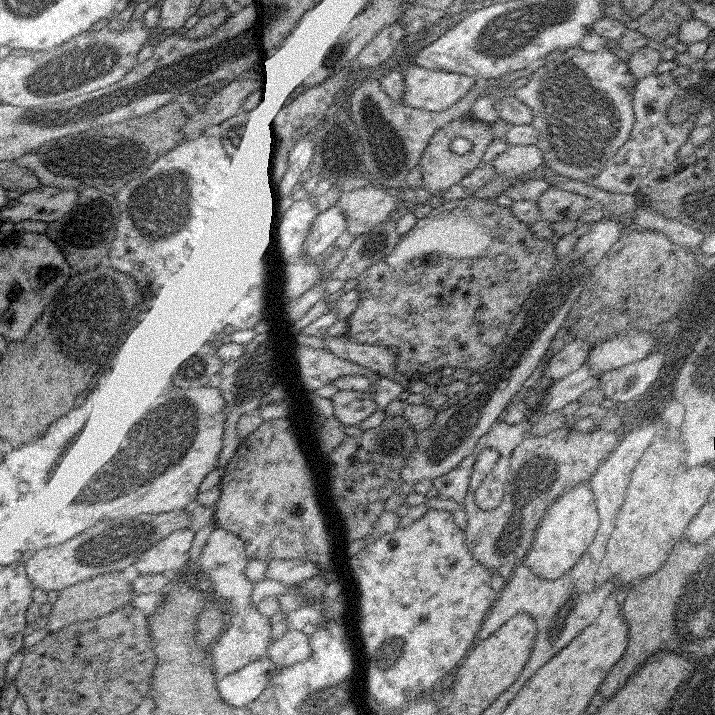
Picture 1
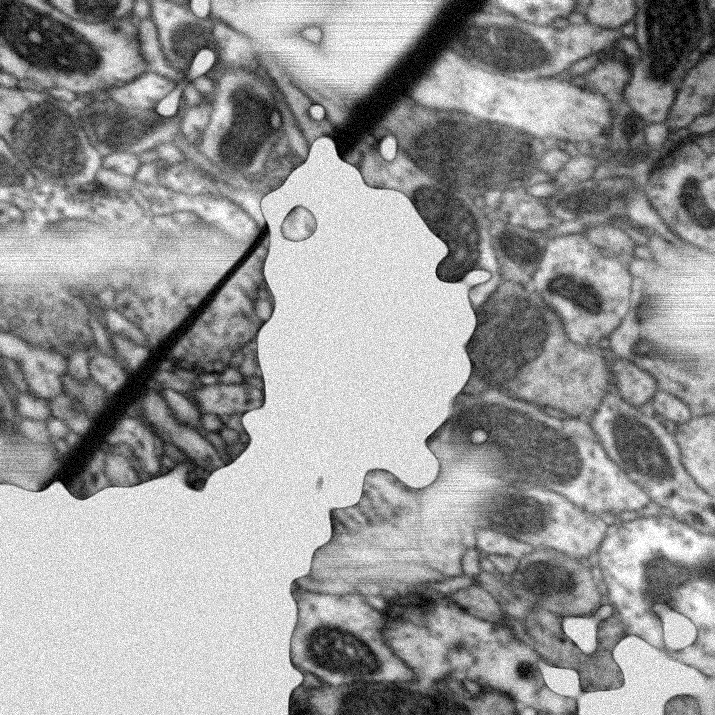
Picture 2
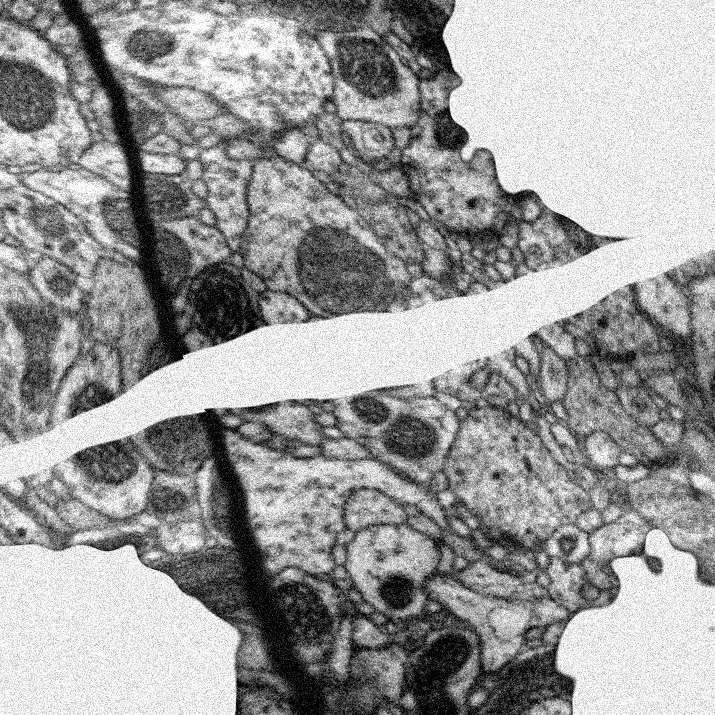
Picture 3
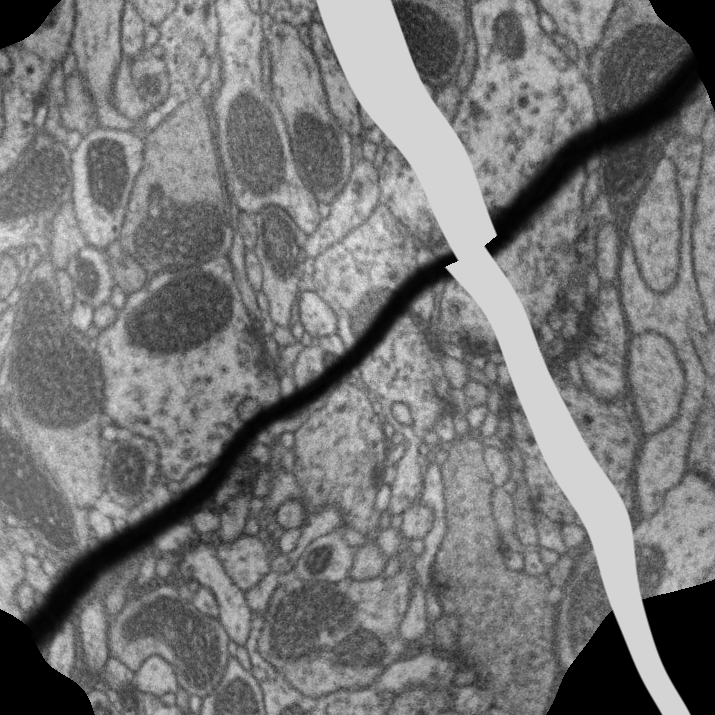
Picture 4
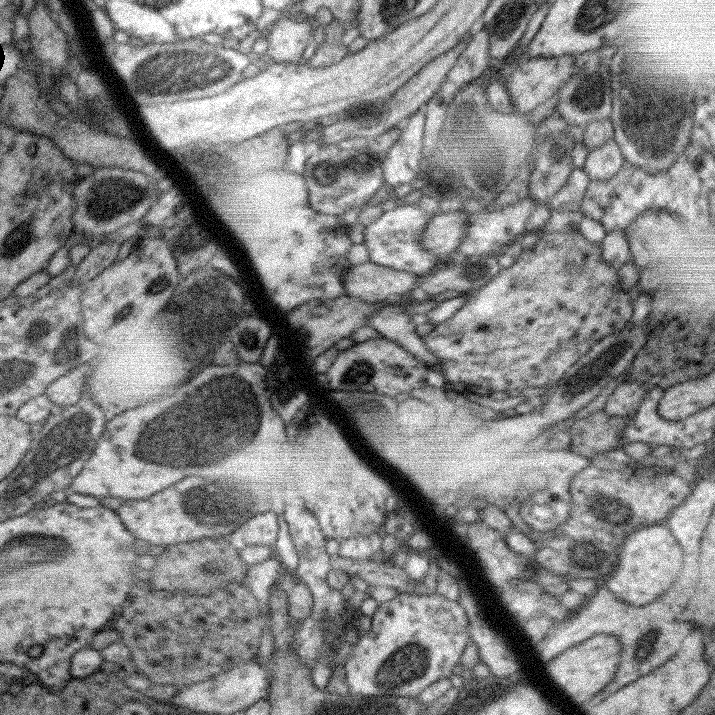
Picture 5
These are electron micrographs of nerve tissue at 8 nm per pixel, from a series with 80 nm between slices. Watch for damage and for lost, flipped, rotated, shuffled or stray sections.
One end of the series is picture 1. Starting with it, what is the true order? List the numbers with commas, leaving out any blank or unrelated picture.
1, 5, 2, 3, 4

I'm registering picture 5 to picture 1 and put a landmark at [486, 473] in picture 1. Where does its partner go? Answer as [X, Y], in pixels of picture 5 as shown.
[533, 488]

